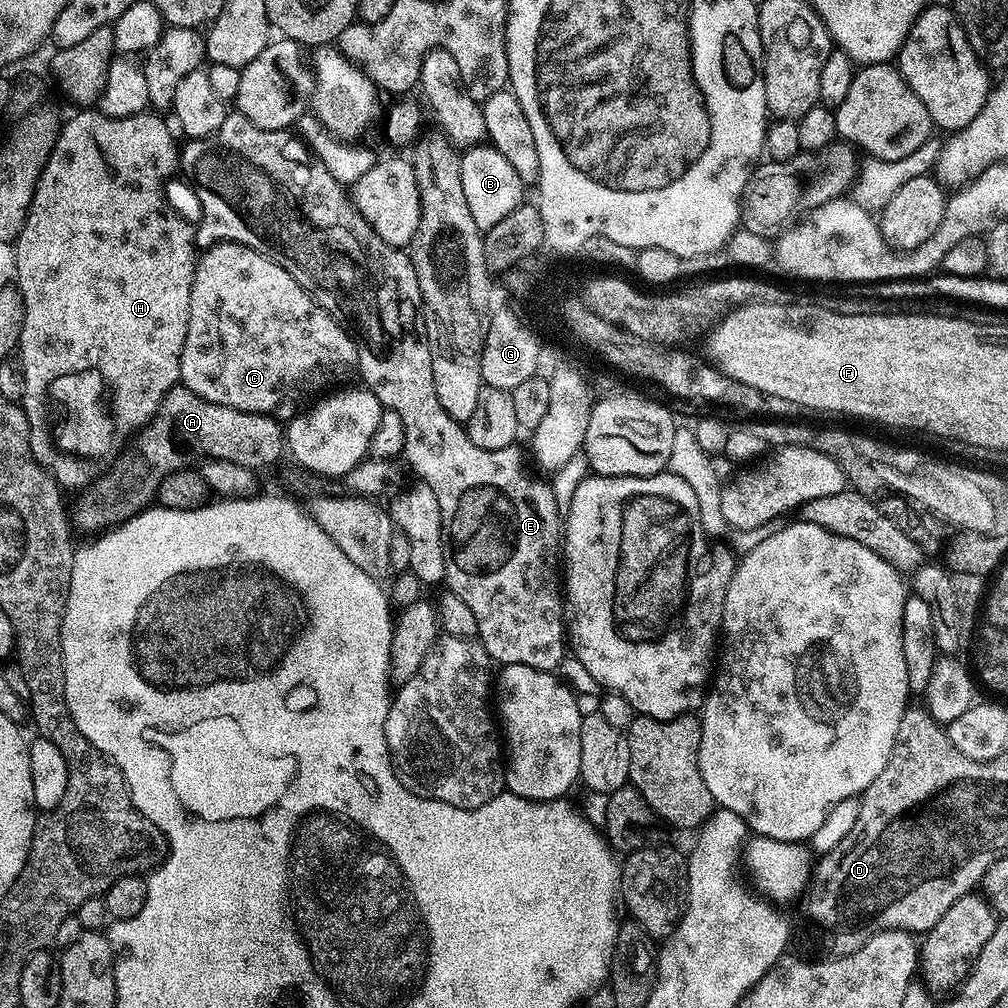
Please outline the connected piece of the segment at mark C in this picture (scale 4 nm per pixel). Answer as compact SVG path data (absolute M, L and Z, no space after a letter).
M215 244L197 259L194 282L190 290L190 318L186 326L186 342L182 346L180 359L180 384L194 394L198 394L198 398L206 398L206 402L214 402L218 406L226 406L239 412L257 412L263 416L274 416L281 422L287 422L297 415L301 407L299 404L303 400L311 401L325 390L351 381L348 379L354 376L357 368L355 339L330 313L315 304L312 296L306 290L302 290L302 286L298 286L298 282L294 282L294 278L290 278L290 274L286 274L282 266L278 266L270 258L241 244Z

